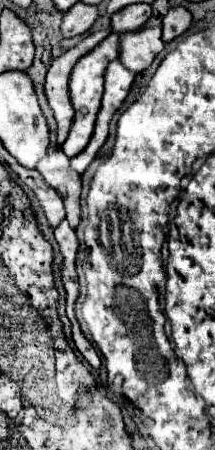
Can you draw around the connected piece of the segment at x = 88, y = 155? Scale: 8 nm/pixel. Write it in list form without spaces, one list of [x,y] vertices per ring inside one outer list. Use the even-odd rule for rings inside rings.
[[[118,58],[114,62],[110,62],[110,66],[106,68],[106,72],[104,72],[104,98],[102,98],[102,108],[98,112],[98,120],[96,120],[96,130],[94,130],[86,150],[70,160],[70,166],[76,172],[82,174],[88,168],[88,164],[96,158],[98,150],[102,148],[102,144],[106,142],[106,138],[108,138],[108,124],[110,124],[114,112],[126,100],[134,78],[136,78],[136,74],[130,72],[128,68],[124,68]]]

